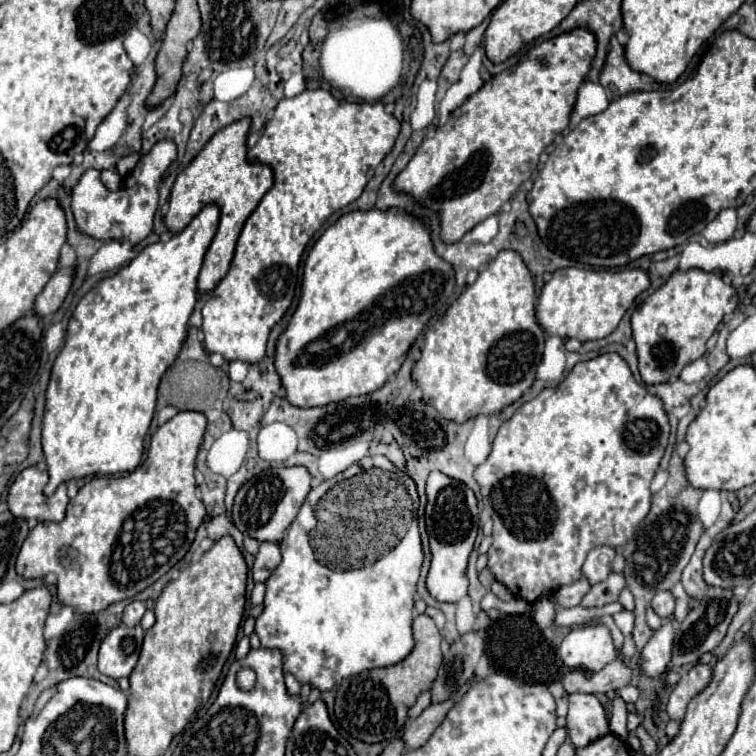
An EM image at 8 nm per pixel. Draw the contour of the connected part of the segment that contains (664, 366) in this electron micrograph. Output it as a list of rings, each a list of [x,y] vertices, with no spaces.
[[[687,269],[687,271],[675,271],[665,285],[661,285],[653,295],[647,297],[647,301],[635,309],[631,317],[633,327],[633,339],[637,343],[637,357],[639,357],[639,371],[645,383],[663,383],[671,377],[677,377],[681,369],[705,355],[705,343],[709,337],[717,331],[719,323],[725,315],[734,313],[739,305],[739,295],[731,283],[727,283],[719,273],[707,273],[703,269]]]

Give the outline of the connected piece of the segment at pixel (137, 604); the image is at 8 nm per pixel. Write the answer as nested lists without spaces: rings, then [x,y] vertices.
[[[131,601],[123,613],[123,623],[129,627],[135,627],[135,625],[139,625],[143,613],[145,613],[145,603],[143,601]]]

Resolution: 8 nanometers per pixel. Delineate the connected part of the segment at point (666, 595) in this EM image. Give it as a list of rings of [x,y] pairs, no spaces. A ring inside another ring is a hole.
[[[659,591],[659,593],[655,593],[655,597],[651,599],[651,607],[653,607],[653,611],[661,619],[667,619],[675,611],[675,597],[673,597],[673,593],[671,591]]]

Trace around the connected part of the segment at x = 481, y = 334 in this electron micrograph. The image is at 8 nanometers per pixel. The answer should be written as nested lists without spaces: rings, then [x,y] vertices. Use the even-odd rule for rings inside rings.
[[[501,251],[473,285],[469,285],[425,333],[421,359],[415,363],[413,381],[423,391],[423,399],[433,405],[443,417],[465,423],[477,415],[499,413],[503,407],[517,401],[535,381],[535,369],[543,357],[545,331],[535,317],[535,283],[523,257],[517,251]]]

